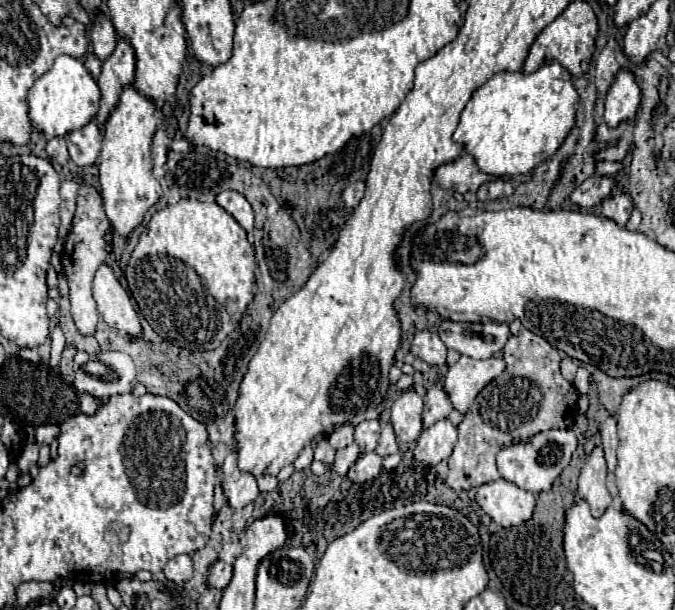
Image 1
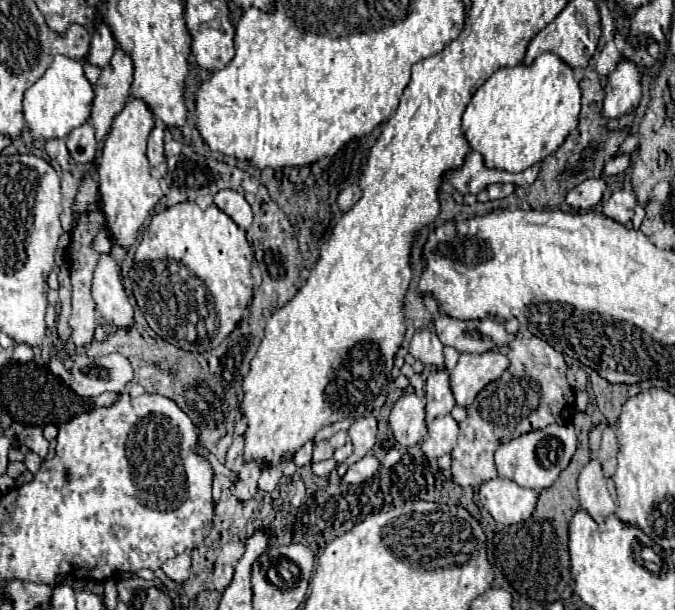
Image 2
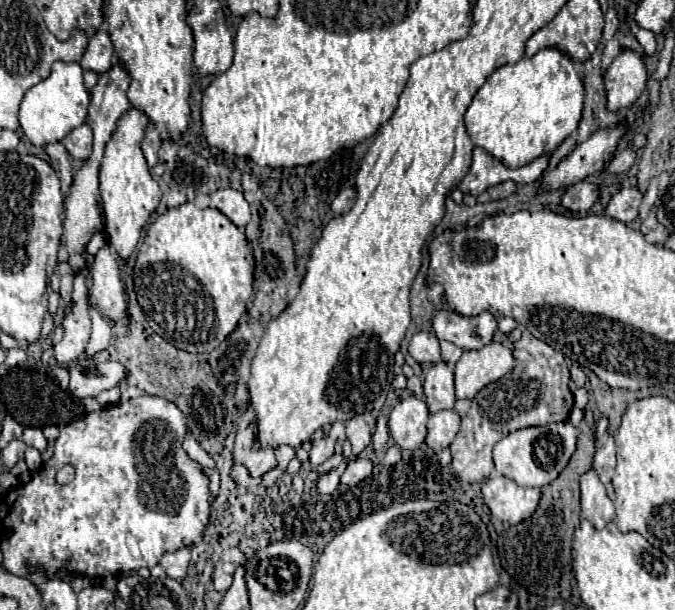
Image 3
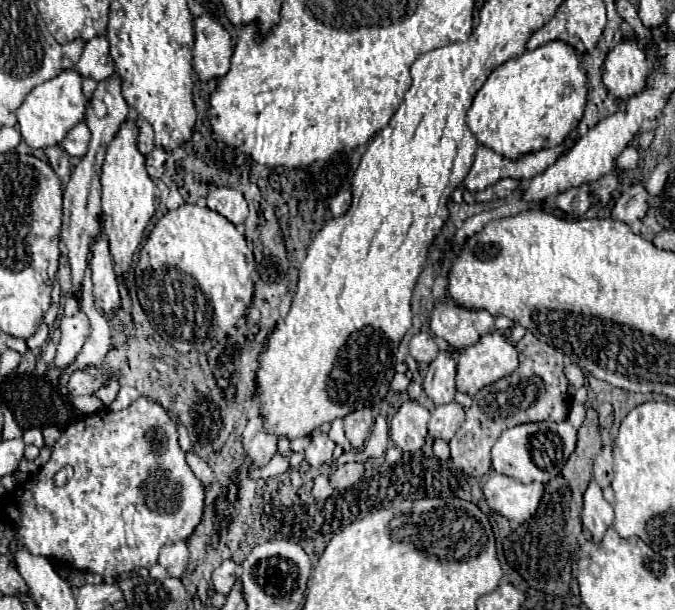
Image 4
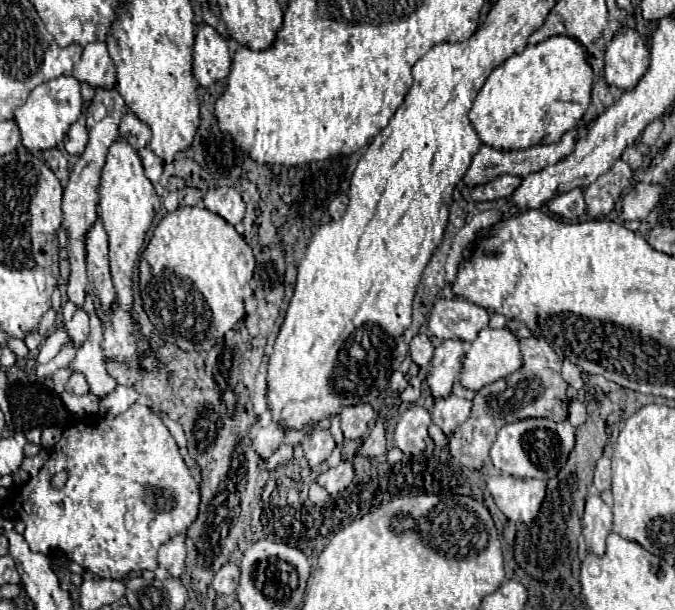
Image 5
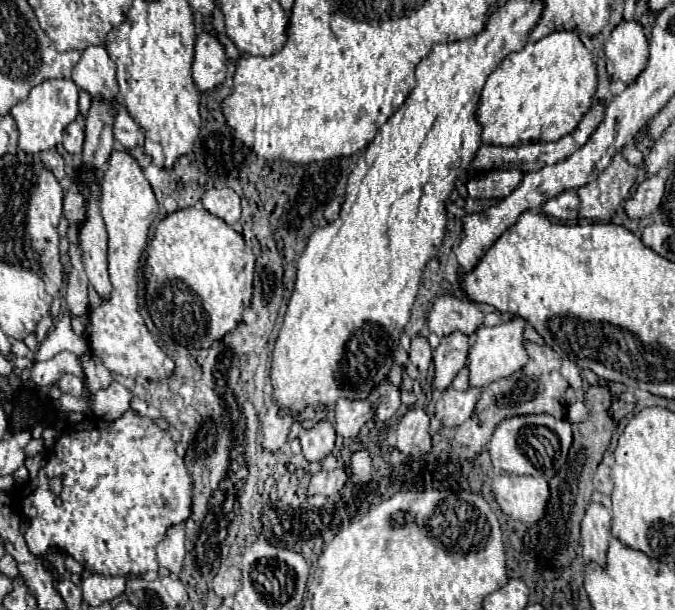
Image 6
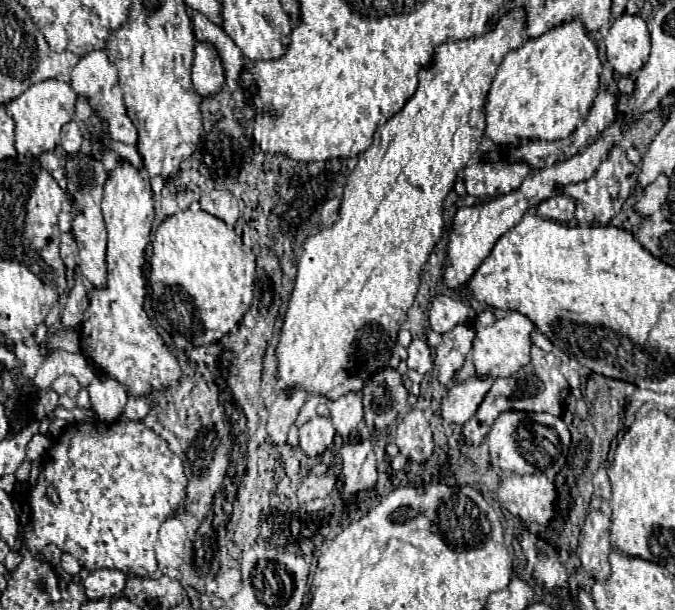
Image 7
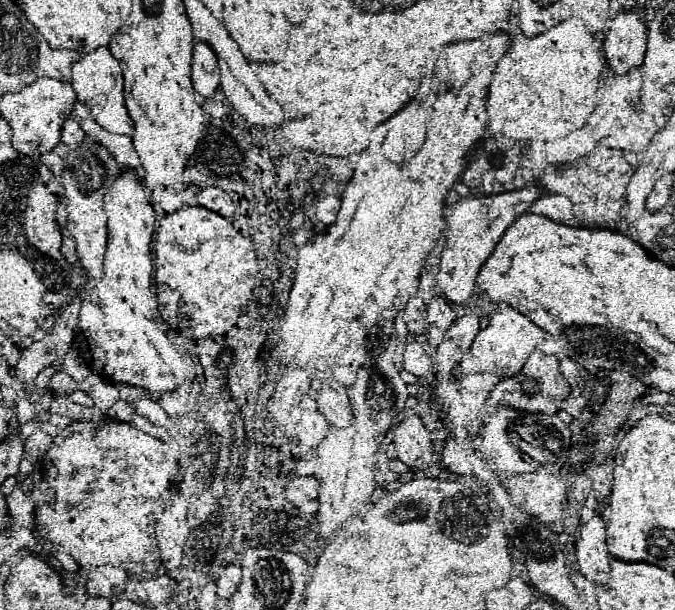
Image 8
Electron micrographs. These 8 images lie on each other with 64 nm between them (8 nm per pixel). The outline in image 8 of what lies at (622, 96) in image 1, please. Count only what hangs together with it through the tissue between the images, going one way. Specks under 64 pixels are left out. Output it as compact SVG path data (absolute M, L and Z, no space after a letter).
M622 10L620 14L616 14L610 24L608 36L604 38L606 58L614 72L636 68L644 56L646 46L646 20L632 10Z

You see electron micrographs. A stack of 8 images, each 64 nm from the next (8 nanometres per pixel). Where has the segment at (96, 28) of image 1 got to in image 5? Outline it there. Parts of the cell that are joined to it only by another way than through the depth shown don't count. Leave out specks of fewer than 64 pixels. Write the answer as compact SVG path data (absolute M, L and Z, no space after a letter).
M106 42L86 44L80 62L74 64L72 76L94 88L112 88L116 84L116 68L108 56Z

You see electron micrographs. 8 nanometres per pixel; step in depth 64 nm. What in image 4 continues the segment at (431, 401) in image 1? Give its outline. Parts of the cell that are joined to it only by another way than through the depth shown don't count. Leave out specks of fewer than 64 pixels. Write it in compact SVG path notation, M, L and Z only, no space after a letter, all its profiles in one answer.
M440 352L434 362L430 362L430 370L424 378L424 392L434 402L434 406L450 404L456 394L454 386L456 378L456 358L446 352Z

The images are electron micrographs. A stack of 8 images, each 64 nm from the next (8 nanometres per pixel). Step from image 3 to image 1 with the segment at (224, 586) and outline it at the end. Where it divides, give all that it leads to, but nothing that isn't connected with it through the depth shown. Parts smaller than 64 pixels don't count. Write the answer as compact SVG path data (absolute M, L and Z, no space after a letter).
M216 560L212 566L210 566L210 574L208 574L208 584L214 586L214 588L226 588L228 582L232 578L232 564L226 564L222 560Z

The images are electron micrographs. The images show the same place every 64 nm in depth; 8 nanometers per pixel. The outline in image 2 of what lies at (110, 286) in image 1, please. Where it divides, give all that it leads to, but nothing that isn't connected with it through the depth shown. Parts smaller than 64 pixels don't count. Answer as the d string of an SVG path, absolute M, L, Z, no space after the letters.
M102 254L96 270L92 296L96 302L96 312L116 328L134 326L134 308L128 302L124 286L120 282L118 266L110 254Z

